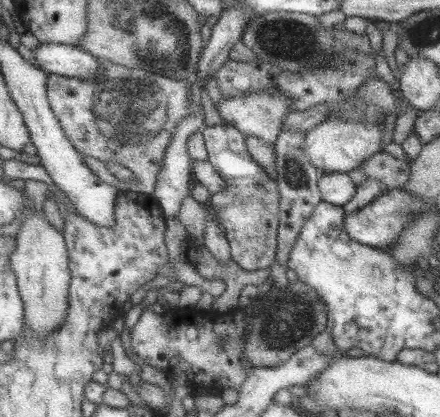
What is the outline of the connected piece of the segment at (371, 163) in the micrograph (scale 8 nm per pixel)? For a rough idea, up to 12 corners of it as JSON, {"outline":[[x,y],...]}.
{"outline":[[375,153],[352,169],[352,183],[376,179],[386,189],[403,188],[410,162]]}

